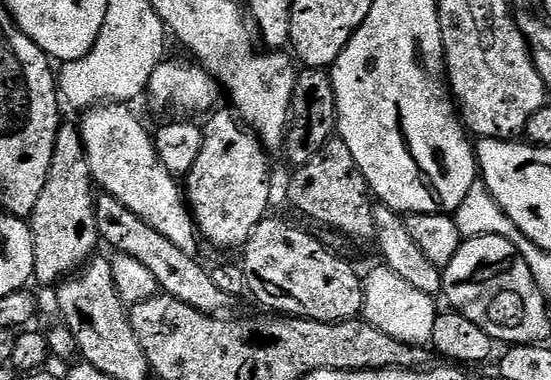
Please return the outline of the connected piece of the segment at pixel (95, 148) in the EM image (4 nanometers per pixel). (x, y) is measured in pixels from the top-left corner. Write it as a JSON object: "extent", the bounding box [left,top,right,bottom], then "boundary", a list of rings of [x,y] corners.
{"extent":[79,102,199,253],"boundary":[[[102,102],[94,104],[79,120],[93,183],[139,214],[139,218],[159,230],[159,234],[171,238],[179,250],[196,253],[199,228],[194,223],[182,185],[178,177],[172,176],[167,166],[163,166],[150,129],[145,129],[140,118],[129,108],[132,107],[125,102]]]}

